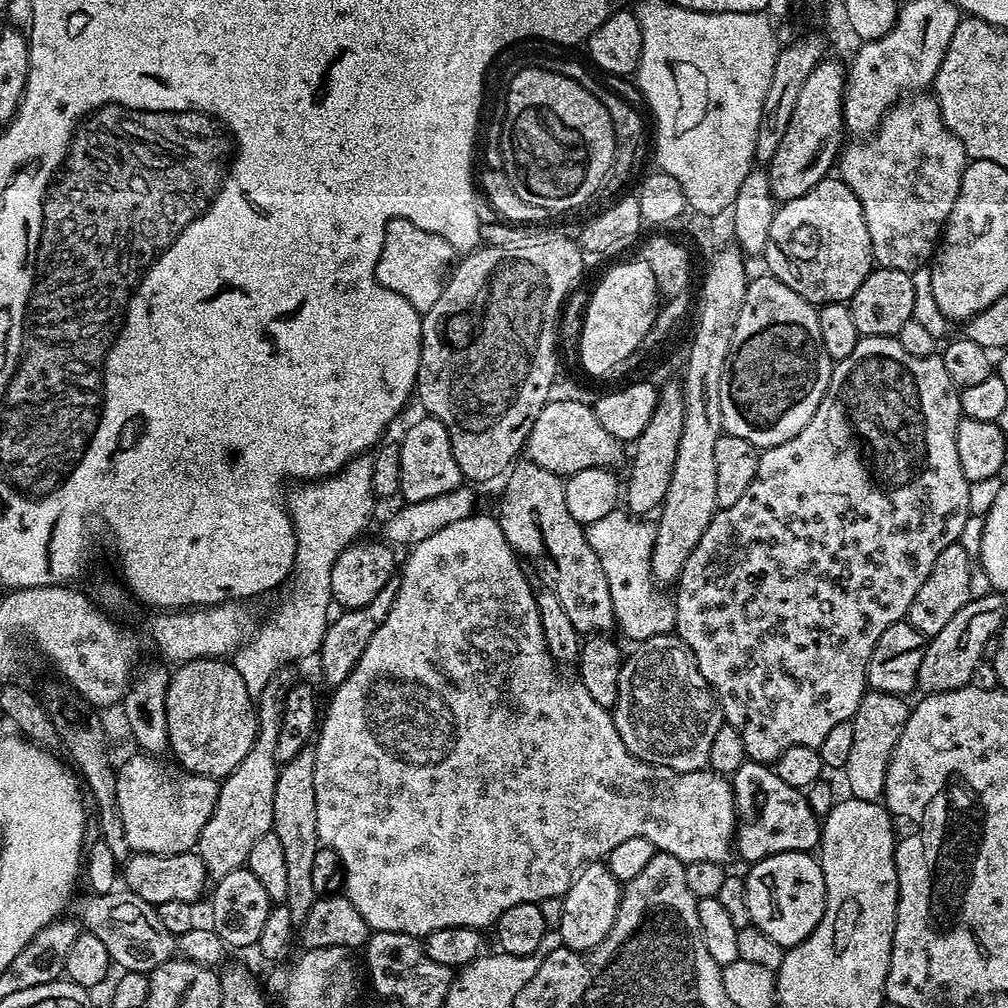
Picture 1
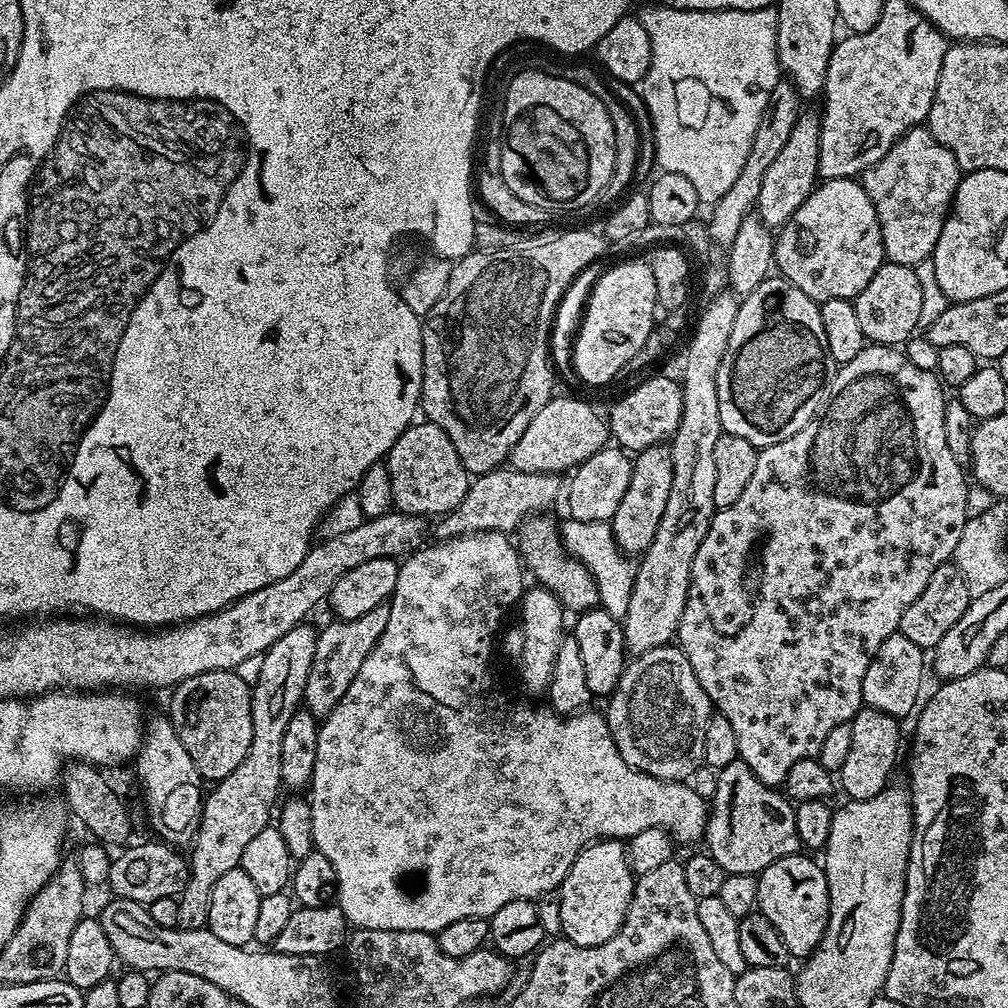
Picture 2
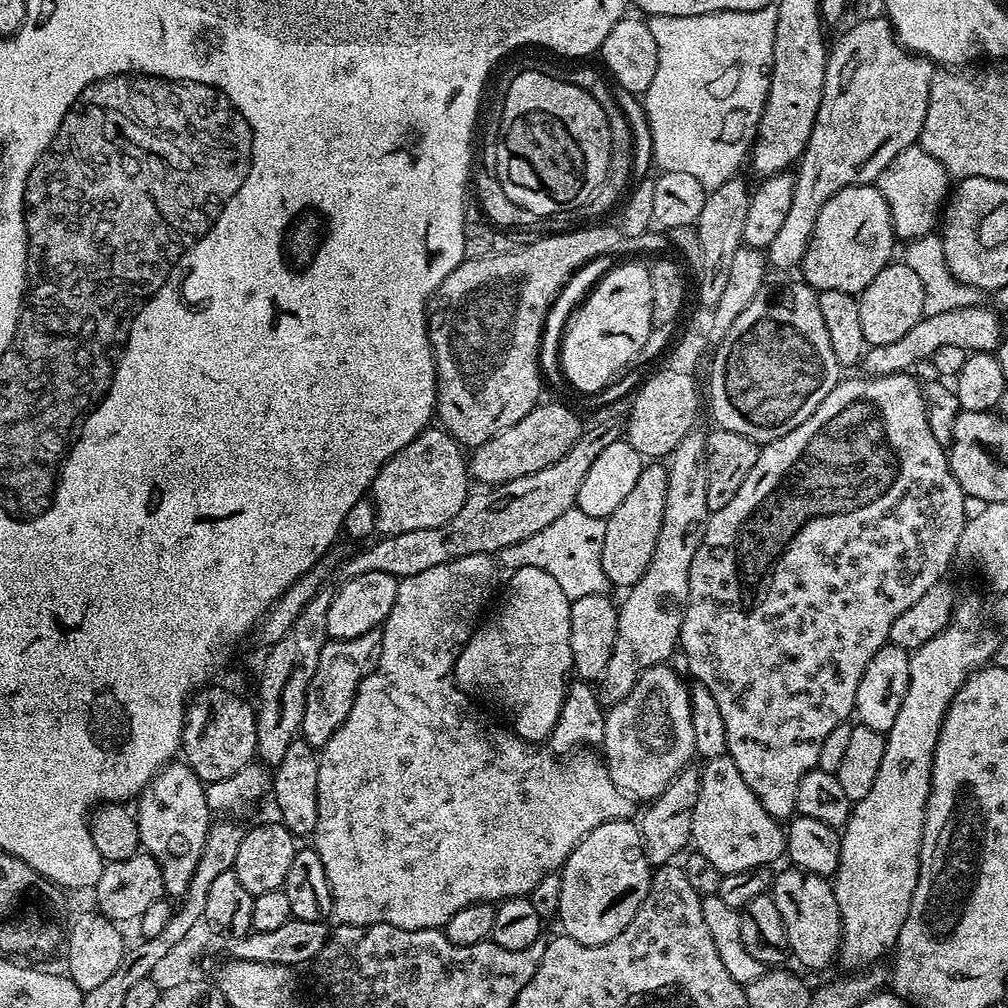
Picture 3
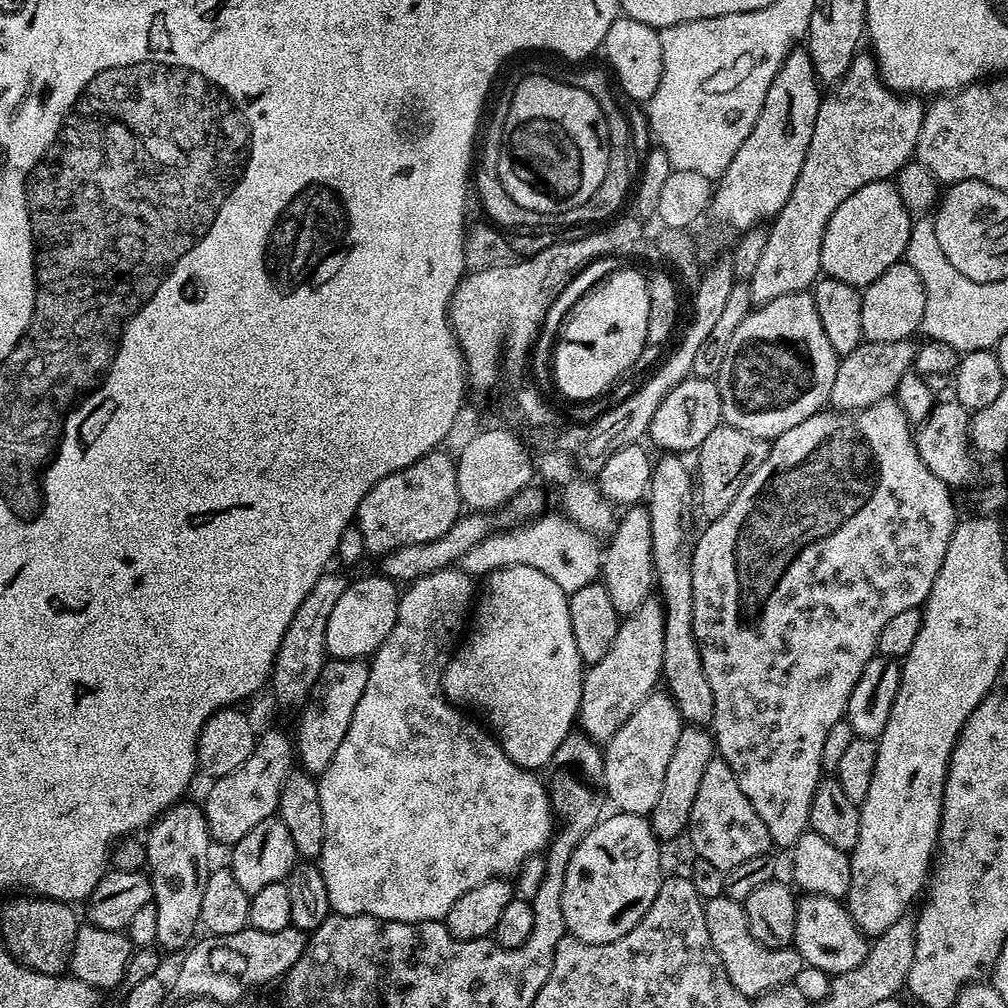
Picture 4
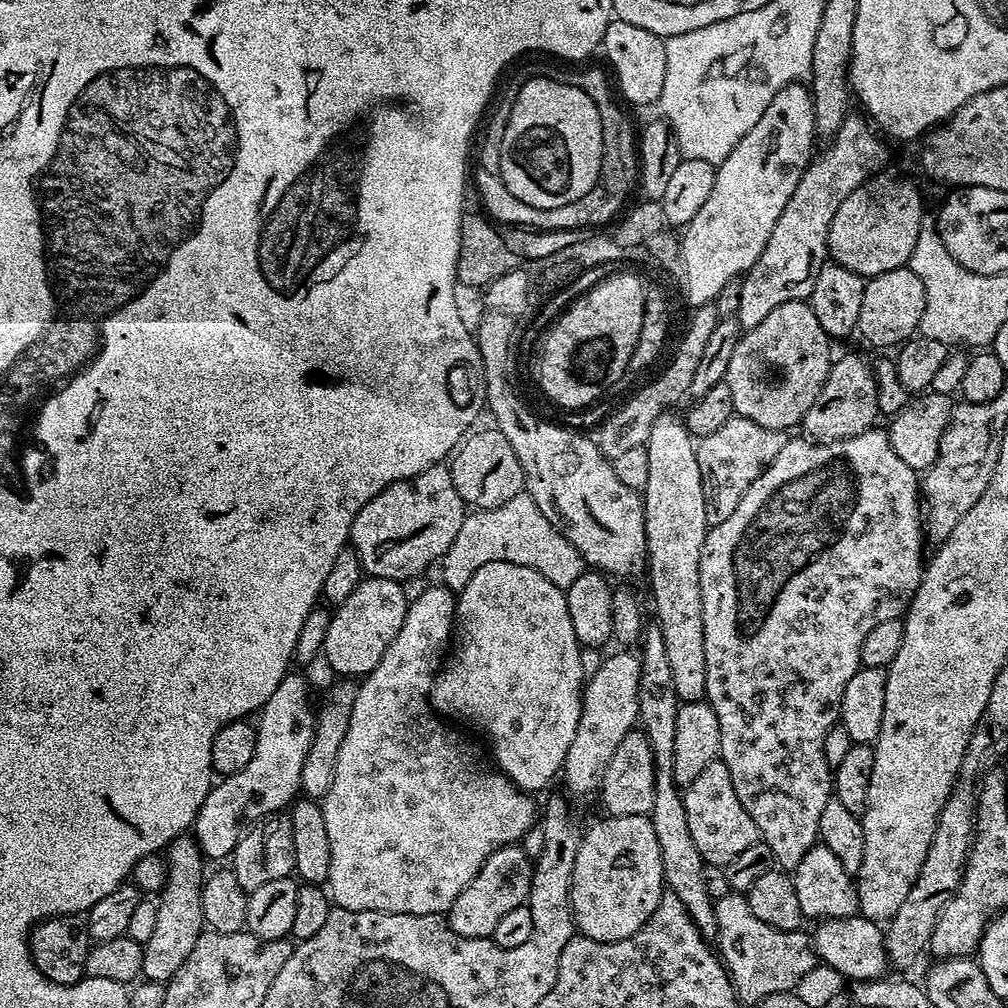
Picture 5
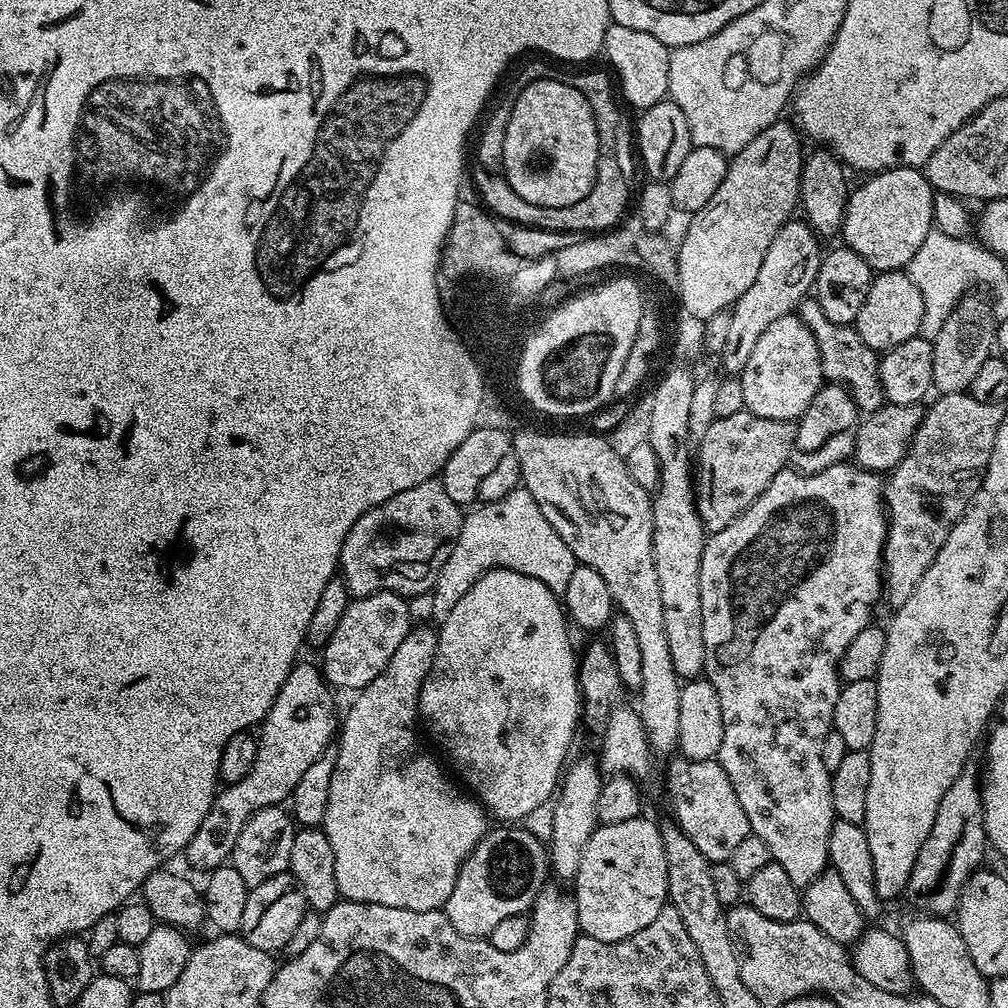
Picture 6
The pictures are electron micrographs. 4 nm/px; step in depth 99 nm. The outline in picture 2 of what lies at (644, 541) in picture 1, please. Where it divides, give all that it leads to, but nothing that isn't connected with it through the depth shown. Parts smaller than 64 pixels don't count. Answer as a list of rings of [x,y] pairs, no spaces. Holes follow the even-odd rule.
[[[571,518],[565,519],[560,524],[560,538],[564,542],[564,548],[568,555],[575,560],[581,560],[590,570],[594,582],[598,586],[600,595],[599,607],[615,618],[623,621],[626,610],[630,606],[630,594],[634,590],[634,578],[636,577],[636,564],[614,542],[611,523],[608,522],[578,522]]]

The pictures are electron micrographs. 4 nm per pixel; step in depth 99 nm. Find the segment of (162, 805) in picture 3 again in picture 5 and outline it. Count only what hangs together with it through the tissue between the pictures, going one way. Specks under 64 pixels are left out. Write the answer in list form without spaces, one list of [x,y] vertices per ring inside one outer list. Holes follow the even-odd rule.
[[[191,835],[177,837],[166,849],[167,872],[164,887],[158,893],[158,919],[154,922],[154,938],[142,947],[142,976],[145,980],[167,982],[178,974],[178,966],[186,962],[190,950],[194,950],[194,942],[198,942],[200,933],[205,931],[204,915],[200,899],[206,875],[205,857],[200,854]]]

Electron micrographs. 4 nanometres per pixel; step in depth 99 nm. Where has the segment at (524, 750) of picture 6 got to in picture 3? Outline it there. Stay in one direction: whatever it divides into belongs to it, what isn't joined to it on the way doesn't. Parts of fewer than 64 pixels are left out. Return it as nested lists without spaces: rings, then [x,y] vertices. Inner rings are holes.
[[[522,566],[509,576],[512,577],[508,580],[508,597],[501,602],[500,609],[492,617],[489,615],[477,627],[458,654],[454,679],[462,692],[469,694],[481,692],[482,695],[489,696],[508,715],[507,723],[523,740],[544,742],[551,736],[558,722],[558,714],[562,714],[562,702],[568,693],[569,673],[572,672],[570,650],[572,606],[568,596],[562,594],[562,586],[558,586],[558,582],[554,582],[554,578],[546,574],[546,570],[538,570],[538,566]]]

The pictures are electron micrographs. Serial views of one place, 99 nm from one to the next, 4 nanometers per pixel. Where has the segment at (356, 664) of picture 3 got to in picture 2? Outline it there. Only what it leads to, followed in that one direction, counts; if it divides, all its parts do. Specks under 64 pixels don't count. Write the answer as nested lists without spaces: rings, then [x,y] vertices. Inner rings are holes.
[[[387,602],[374,606],[367,614],[353,620],[331,622],[319,629],[314,646],[314,662],[310,662],[310,674],[304,687],[303,707],[310,710],[317,718],[328,716],[338,702],[342,702],[342,694],[350,690],[350,682],[354,682],[354,674],[366,662],[370,650],[382,638],[382,630],[386,630],[386,621],[390,619],[390,606]]]

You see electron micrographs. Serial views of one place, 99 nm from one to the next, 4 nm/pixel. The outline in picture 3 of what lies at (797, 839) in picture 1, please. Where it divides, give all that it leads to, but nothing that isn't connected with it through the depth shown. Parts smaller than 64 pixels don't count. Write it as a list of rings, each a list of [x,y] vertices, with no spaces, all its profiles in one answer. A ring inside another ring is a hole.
[[[727,754],[705,760],[700,774],[700,789],[698,790],[698,802],[694,802],[694,822],[692,823],[692,844],[695,851],[705,856],[714,866],[718,866],[721,874],[737,872],[738,870],[754,870],[754,866],[775,865],[779,856],[783,857],[786,852],[786,832],[781,821],[775,820],[762,806],[762,802],[742,782],[742,774],[738,774],[738,766]]]

